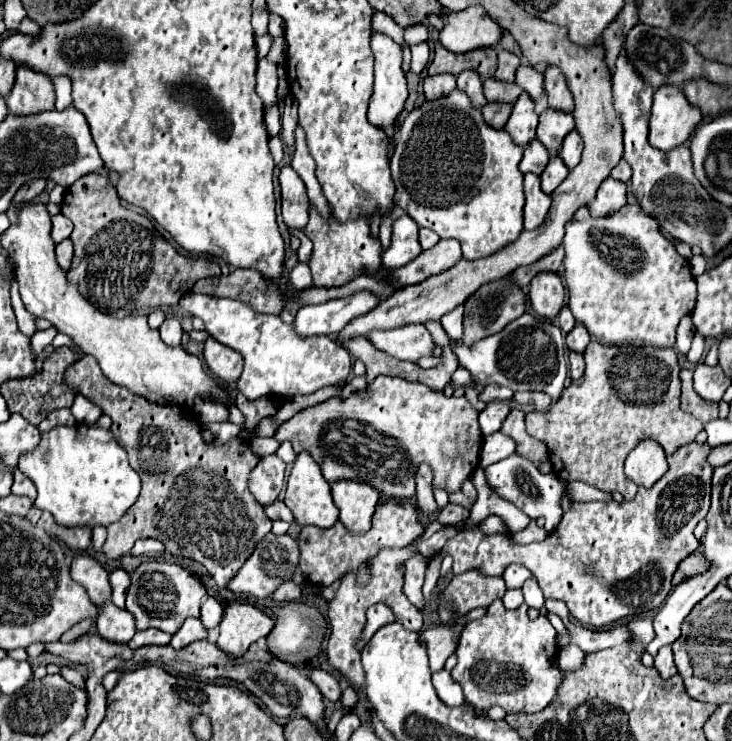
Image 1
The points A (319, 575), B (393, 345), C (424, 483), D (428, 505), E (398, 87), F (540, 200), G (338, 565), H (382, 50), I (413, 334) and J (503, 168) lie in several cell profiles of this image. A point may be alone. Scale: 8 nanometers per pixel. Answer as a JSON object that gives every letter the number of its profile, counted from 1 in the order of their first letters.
{"A":1,"B":2,"C":3,"D":3,"E":4,"F":5,"G":1,"H":4,"I":2,"J":6}

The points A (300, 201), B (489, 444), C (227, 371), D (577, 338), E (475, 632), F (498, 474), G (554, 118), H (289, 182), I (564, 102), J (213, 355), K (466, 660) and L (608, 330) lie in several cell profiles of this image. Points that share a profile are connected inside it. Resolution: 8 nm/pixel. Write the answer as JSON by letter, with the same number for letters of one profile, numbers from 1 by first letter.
{"A":1,"B":2,"C":3,"D":4,"E":5,"F":6,"G":7,"H":1,"I":8,"J":3,"K":5,"L":9}

